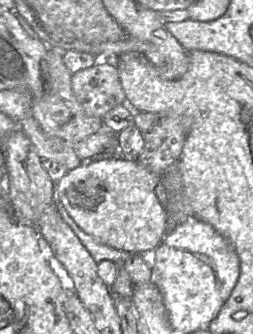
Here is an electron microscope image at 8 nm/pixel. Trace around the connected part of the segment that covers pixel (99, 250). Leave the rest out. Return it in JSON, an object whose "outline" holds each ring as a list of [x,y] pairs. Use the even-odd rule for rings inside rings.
{"outline":[[[55,201],[55,205],[61,218],[72,229],[74,234],[78,237],[78,239],[81,241],[81,243],[84,245],[84,247],[87,249],[87,251],[90,253],[97,264],[103,260],[110,260],[115,262],[116,264],[123,264],[131,254],[134,254],[122,250],[117,250],[100,243],[94,237],[85,233],[75,223],[75,221],[71,218],[60,201]]]}

